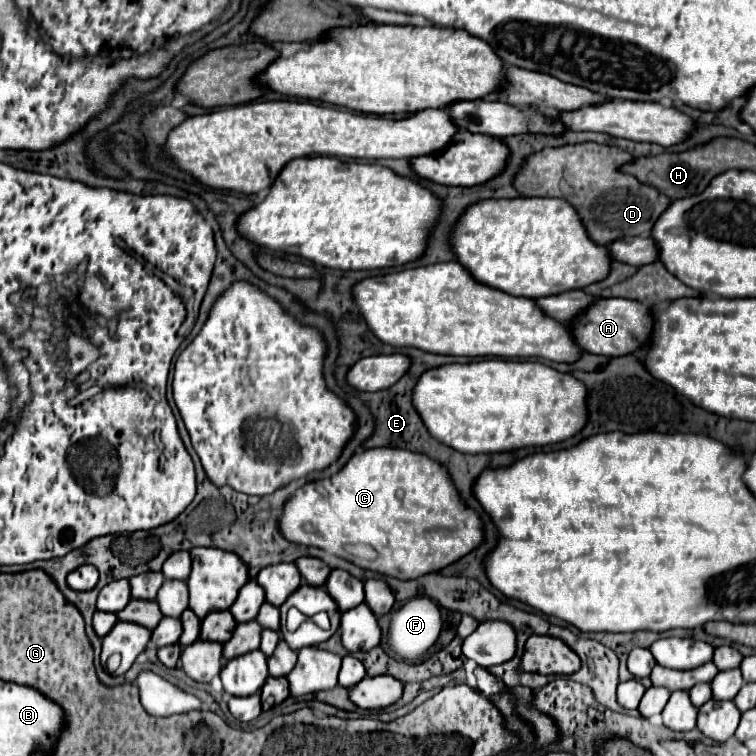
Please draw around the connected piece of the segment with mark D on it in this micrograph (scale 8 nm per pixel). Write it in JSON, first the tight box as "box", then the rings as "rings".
{"box":[513,142,671,244],"rings":[[[597,142],[543,148],[525,158],[521,170],[515,174],[513,188],[521,196],[567,198],[595,244],[609,244],[623,236],[647,236],[671,200],[655,192],[655,188],[637,182],[635,176],[617,170],[629,160],[633,160],[629,152]]]}

